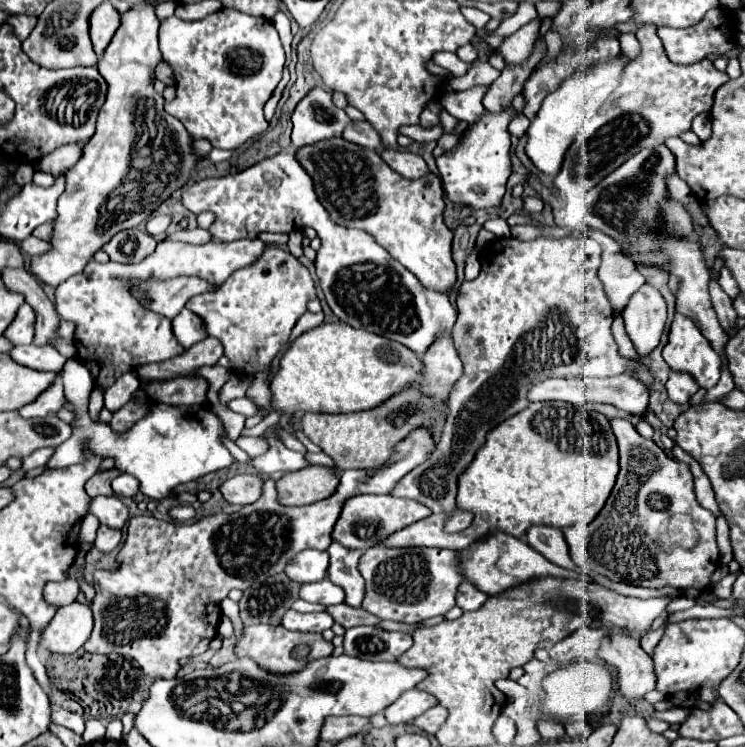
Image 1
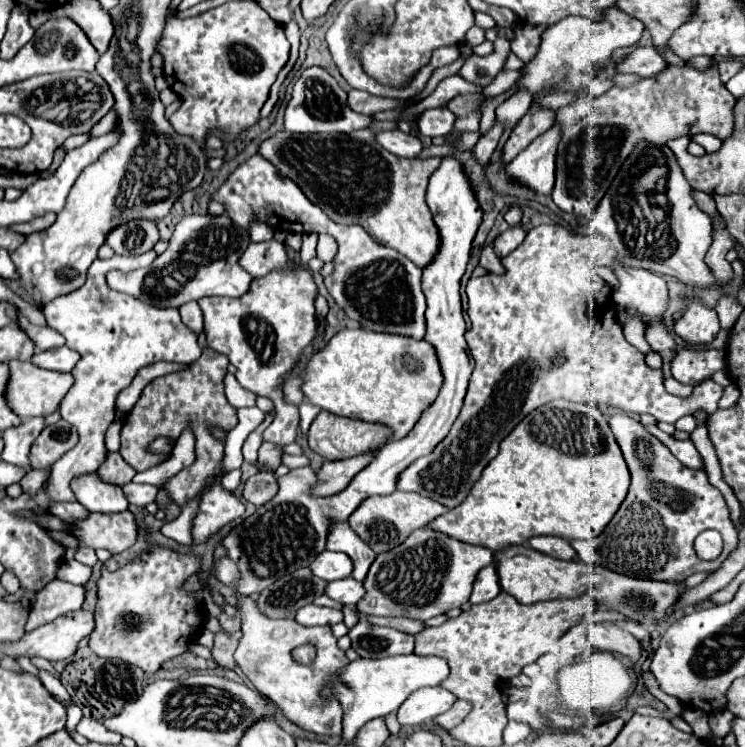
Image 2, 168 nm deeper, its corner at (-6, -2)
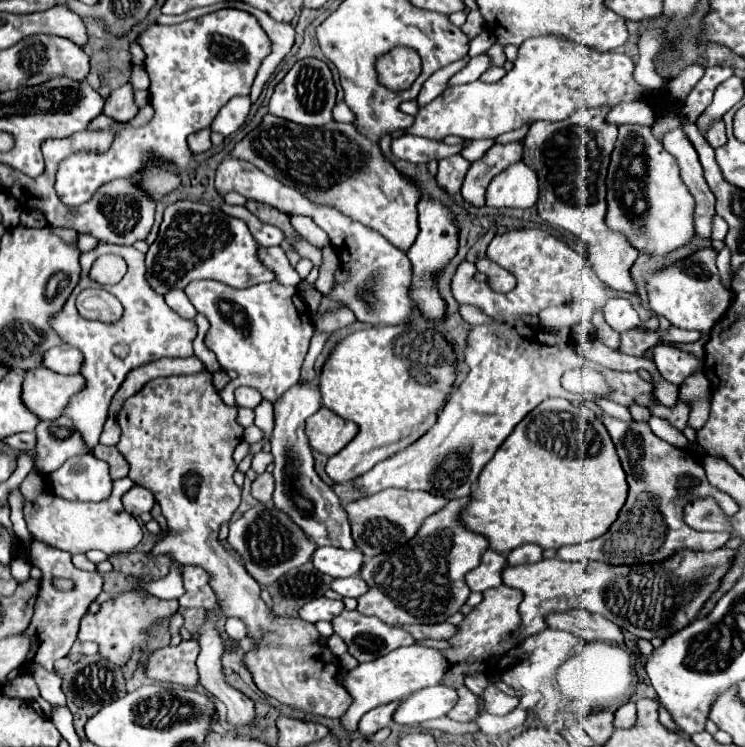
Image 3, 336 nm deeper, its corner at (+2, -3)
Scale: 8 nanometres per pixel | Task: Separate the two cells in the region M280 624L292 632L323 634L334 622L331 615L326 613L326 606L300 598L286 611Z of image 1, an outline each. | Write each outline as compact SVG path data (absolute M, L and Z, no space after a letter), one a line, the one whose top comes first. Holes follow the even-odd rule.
M300 598L298 599L298 601L295 601L295 603L293 603L292 609L294 609L294 611L302 613L316 613L326 610L326 606L316 603L309 603L309 601L305 601Z
M289 608L283 615L281 626L292 632L320 633L331 628L334 622L326 610L316 613L302 613Z

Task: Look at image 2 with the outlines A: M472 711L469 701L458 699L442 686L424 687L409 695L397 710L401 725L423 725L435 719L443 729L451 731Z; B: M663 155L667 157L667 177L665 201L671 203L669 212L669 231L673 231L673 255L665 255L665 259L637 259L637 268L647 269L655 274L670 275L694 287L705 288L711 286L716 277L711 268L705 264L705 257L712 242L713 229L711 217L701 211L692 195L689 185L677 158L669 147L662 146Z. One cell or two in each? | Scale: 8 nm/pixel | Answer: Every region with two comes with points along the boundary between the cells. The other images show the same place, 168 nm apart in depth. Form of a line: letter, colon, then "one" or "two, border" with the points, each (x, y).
A: two, border (458, 700), (446, 710), (434, 718)
B: one

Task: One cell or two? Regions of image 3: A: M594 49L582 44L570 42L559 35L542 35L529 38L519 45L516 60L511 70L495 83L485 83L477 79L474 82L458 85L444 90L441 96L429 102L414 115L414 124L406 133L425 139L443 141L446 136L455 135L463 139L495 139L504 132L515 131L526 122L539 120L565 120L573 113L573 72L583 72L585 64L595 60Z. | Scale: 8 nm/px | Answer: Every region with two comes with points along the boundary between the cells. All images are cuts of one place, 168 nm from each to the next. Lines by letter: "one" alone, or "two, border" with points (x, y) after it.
A: one

